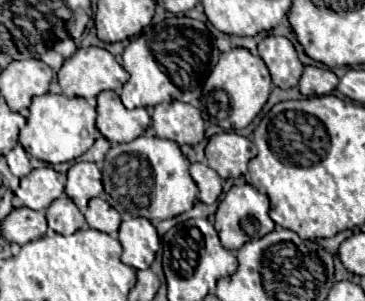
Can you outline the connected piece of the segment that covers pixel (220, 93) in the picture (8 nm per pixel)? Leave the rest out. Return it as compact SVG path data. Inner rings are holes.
M232 48L220 56L218 64L210 72L200 102L204 104L208 116L214 118L222 130L242 130L258 116L270 96L270 90L272 80L264 60L250 54L246 48Z

